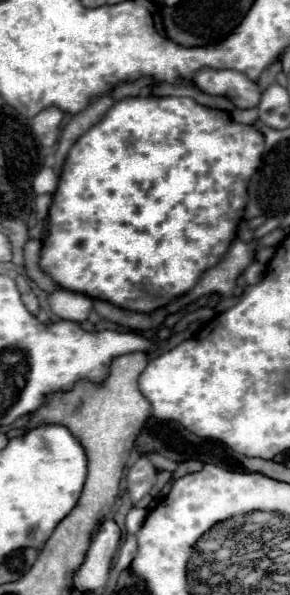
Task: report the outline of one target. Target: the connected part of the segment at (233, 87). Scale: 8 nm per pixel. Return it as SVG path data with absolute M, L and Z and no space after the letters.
M200 70L194 76L194 82L200 90L212 96L228 98L236 108L256 108L260 102L258 84L248 80L244 74L234 70Z

